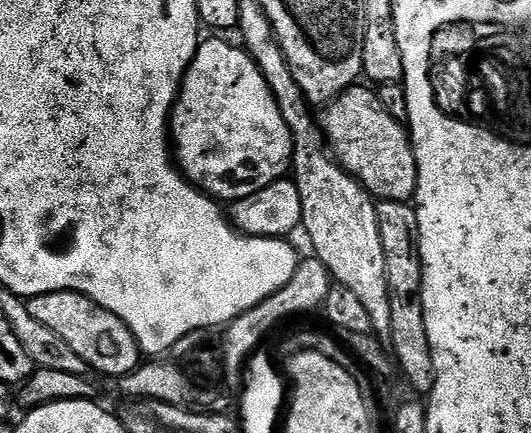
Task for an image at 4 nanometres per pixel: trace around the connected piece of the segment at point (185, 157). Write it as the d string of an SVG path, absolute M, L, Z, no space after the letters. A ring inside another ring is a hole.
M212 37L216 39L205 38L196 49L196 55L188 70L184 72L184 79L180 83L180 96L172 106L172 117L170 120L170 143L174 148L174 162L180 168L181 175L188 180L194 187L199 187L205 195L211 195L217 201L235 201L242 197L250 197L250 193L258 193L258 189L266 189L274 181L285 178L289 174L292 165L292 130L286 125L282 113L276 104L274 93L270 85L262 77L258 65L250 58L247 50L243 46L235 47L232 43L227 43L227 38Z

